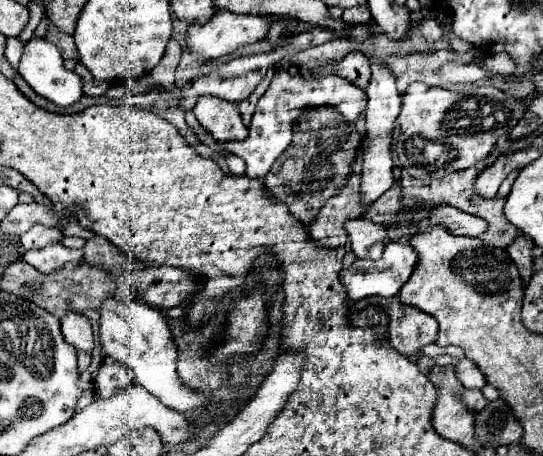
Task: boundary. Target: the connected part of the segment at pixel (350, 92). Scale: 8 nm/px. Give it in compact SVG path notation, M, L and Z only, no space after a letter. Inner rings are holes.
M282 69L282 71L274 73L268 91L260 97L260 101L256 105L256 113L254 113L252 123L250 123L250 137L239 142L219 143L225 146L229 152L246 161L246 175L250 179L264 179L266 173L270 171L270 167L274 165L276 157L290 145L292 127L306 107L330 105L330 107L338 109L346 121L356 123L358 117L366 111L366 101L368 101L366 93L342 77L312 75L312 79L304 79L302 75L290 75L288 71Z

